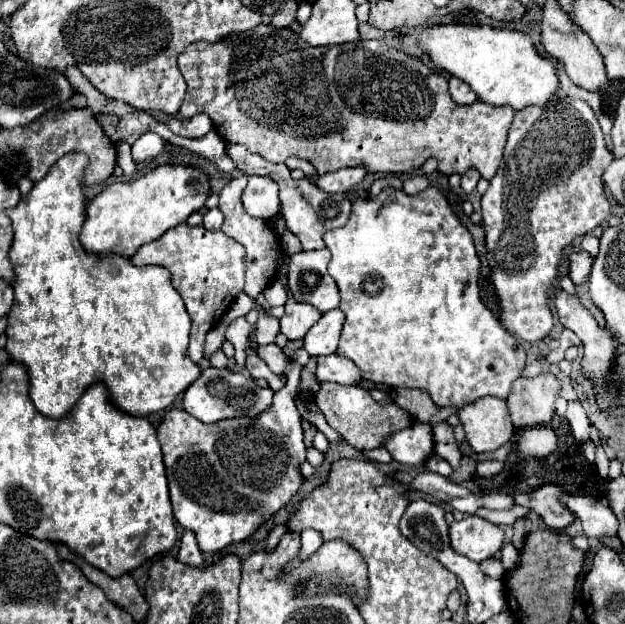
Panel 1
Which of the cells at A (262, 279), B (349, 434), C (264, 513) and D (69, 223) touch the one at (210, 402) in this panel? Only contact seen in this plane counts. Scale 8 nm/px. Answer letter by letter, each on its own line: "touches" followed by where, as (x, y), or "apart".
A: apart
B: apart
C: touches (228, 418)
D: touches (193, 382)

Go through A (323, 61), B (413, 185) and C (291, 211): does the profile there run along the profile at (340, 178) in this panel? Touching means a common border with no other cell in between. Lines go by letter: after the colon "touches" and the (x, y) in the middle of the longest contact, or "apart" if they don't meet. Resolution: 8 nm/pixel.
A: touches (343, 169)
B: apart
C: touches (323, 190)

